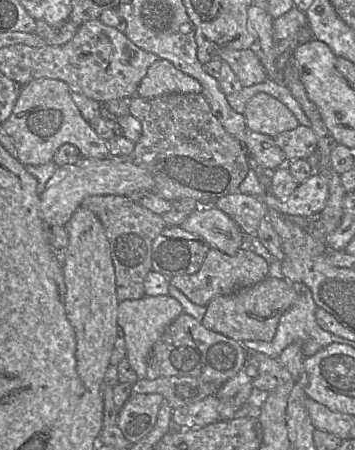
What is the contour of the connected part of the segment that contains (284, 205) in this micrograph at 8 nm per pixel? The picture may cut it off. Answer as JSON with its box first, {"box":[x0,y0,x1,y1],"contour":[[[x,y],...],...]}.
{"box":[260,173,329,218],"contour":[[[317,173],[299,184],[294,192],[286,198],[277,198],[270,192],[260,197],[268,207],[284,215],[310,218],[320,214],[326,206],[329,188],[326,181]]]}

